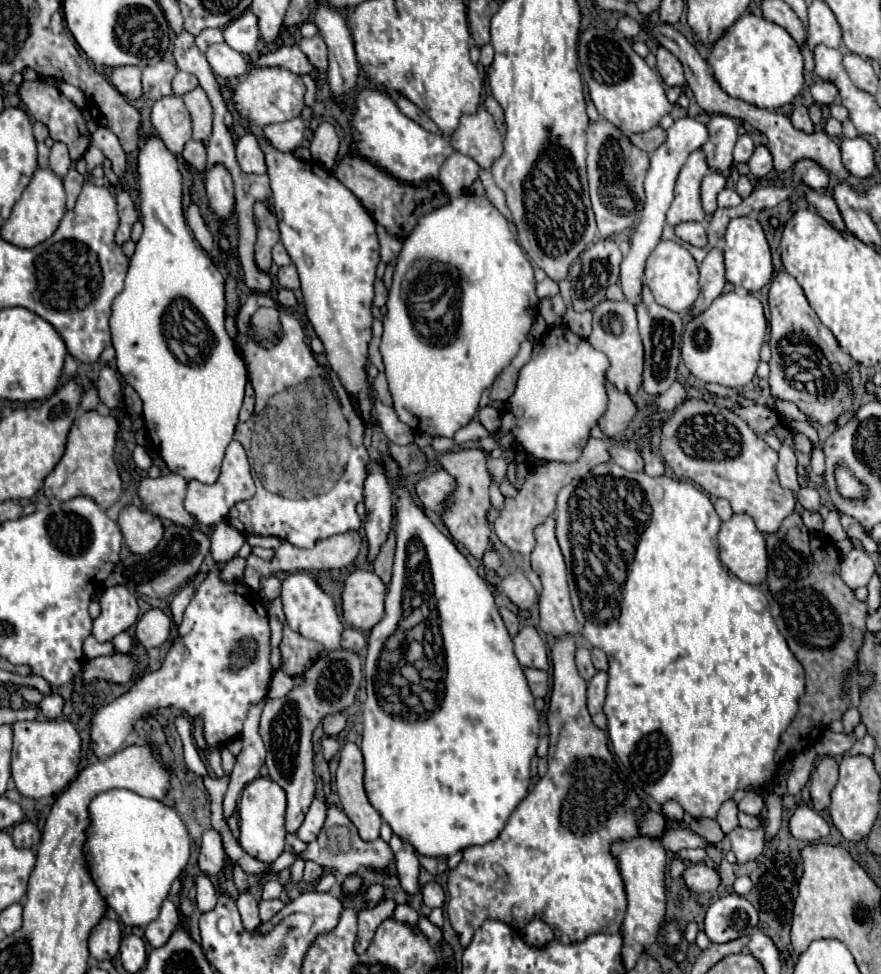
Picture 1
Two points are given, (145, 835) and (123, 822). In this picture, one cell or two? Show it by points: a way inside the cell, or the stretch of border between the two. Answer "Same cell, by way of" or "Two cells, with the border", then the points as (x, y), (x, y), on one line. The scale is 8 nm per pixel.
Same cell, by way of (134, 829)

